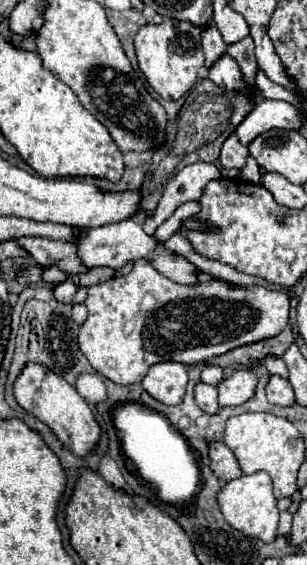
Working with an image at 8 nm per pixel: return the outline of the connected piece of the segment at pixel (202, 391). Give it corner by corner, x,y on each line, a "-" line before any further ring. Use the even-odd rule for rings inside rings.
199,381
195,385
195,403
205,413
217,413
217,409
219,409
219,405
217,405
217,387

